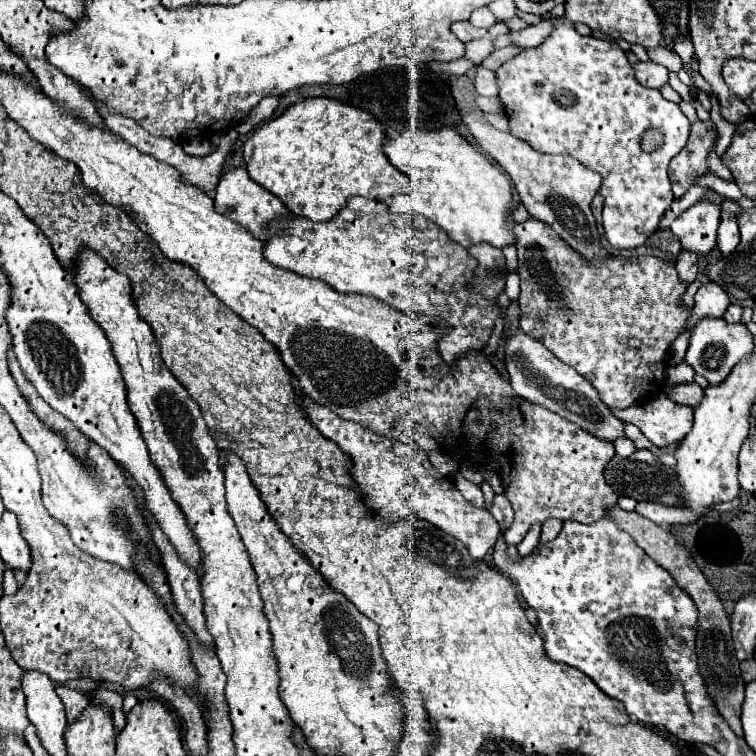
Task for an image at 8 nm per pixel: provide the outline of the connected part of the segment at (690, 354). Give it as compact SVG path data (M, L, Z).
M723 318L701 320L693 328L691 342L685 354L685 362L695 370L695 374L705 376L709 384L721 384L735 364L745 360L753 352L753 334L745 328L745 324L729 324Z

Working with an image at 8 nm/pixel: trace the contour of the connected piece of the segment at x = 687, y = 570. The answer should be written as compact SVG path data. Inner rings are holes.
M615 506L611 512L613 520L617 520L617 524L627 530L635 542L659 564L663 566L671 578L677 582L677 586L687 592L691 596L691 600L695 602L697 610L699 610L699 628L697 628L697 664L699 664L699 672L705 680L707 686L707 694L713 698L717 712L723 716L723 720L729 724L729 728L737 734L743 736L743 728L741 728L741 704L745 698L745 682L741 680L741 672L739 672L739 664L737 658L733 656L733 644L731 644L731 622L729 616L723 608L723 602L719 600L717 592L711 588L711 584L707 582L707 578L703 576L703 572L697 568L697 564L693 562L691 554L687 552L685 546L677 544L677 540L673 538L673 534L669 532L669 528L665 526L657 526L651 520L639 516L637 512L625 512L619 506Z

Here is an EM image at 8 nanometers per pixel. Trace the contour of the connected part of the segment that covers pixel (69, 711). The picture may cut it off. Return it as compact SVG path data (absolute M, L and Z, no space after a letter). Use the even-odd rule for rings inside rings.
M59 684L55 688L55 692L63 700L63 704L65 704L65 714L67 714L67 722L69 724L73 724L81 716L81 712L89 706L89 698L83 692L71 690L65 684Z

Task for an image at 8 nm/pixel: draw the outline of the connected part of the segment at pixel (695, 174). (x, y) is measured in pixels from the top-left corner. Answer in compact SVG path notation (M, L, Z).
M697 120L691 124L691 136L687 146L669 164L669 180L675 198L681 198L699 176L709 174L707 156L715 144L715 124Z

